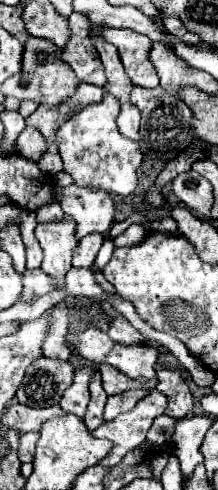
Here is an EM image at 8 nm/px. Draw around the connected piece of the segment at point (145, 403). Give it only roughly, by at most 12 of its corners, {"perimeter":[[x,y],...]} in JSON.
{"perimeter":[[148,391],[134,409],[92,431],[112,441],[98,465],[110,469],[144,441],[164,413],[164,395]]}

